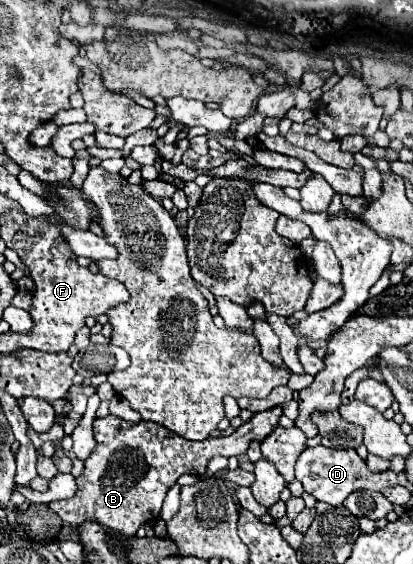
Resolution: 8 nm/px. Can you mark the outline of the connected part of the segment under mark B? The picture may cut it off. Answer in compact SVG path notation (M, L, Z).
M271 408L269 412L257 412L249 422L243 422L231 436L207 438L203 442L185 440L175 432L169 432L163 424L137 422L131 424L117 416L97 418L93 422L93 434L97 448L85 460L85 470L77 478L77 494L69 500L49 502L49 508L61 516L63 522L77 528L85 520L97 520L111 530L113 548L121 546L115 538L135 536L139 526L159 518L159 510L165 492L177 482L181 474L205 474L207 462L213 456L239 456L247 452L253 440L263 442L277 426L283 408Z

